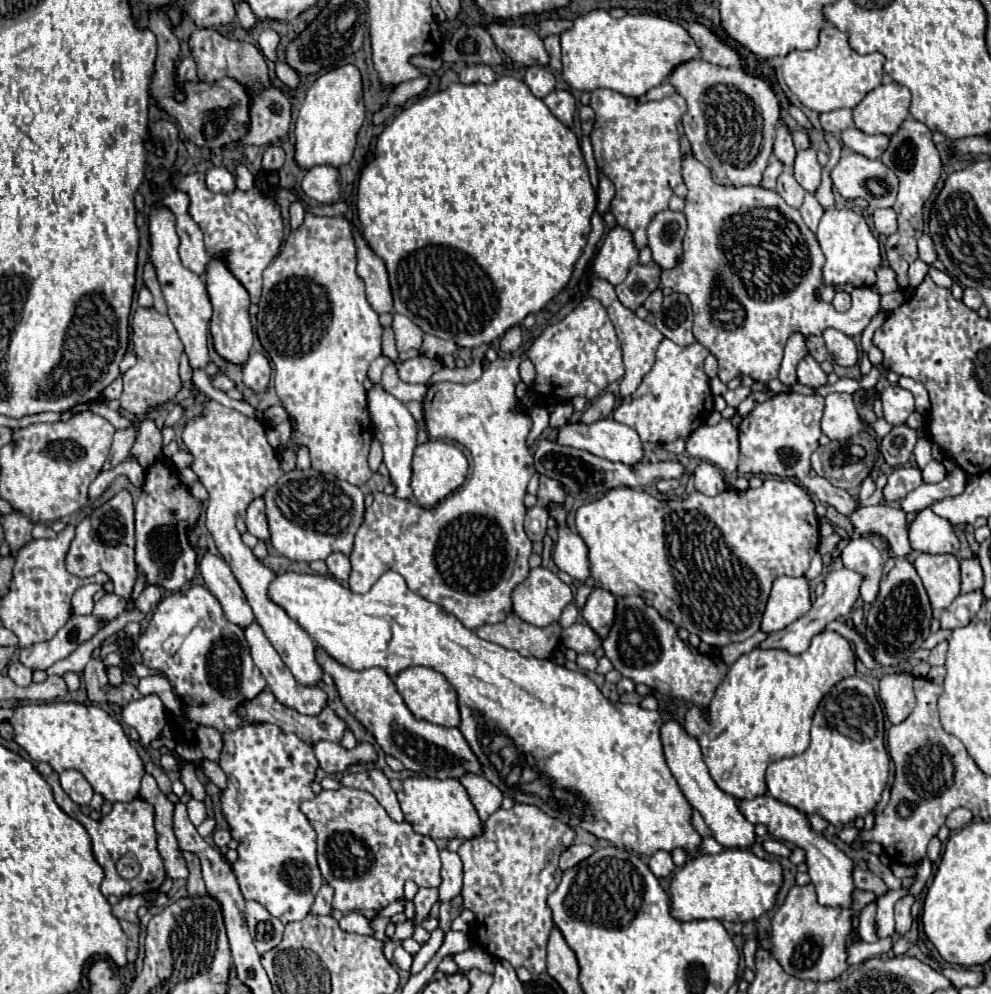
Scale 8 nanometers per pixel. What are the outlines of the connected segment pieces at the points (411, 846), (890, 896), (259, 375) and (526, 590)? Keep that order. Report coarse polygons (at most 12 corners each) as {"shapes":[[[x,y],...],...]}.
{"shapes":[[[363,790],[301,804],[333,910],[441,884],[429,836]],[[903,894],[877,898],[877,938],[895,934],[893,906]],[[253,350],[243,384],[263,392],[271,378],[269,358]],[[537,566],[513,588],[513,612],[533,626],[557,622],[571,588]]]}

